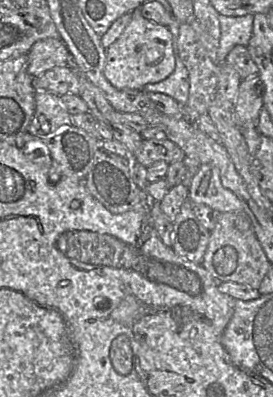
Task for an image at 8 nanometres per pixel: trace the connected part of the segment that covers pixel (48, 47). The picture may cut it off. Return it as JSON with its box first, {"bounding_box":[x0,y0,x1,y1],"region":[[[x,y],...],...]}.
{"bounding_box":[26,38,71,77],"region":[[[47,38],[37,41],[26,53],[27,73],[36,77],[54,67],[69,66],[71,55],[60,39]]]}

